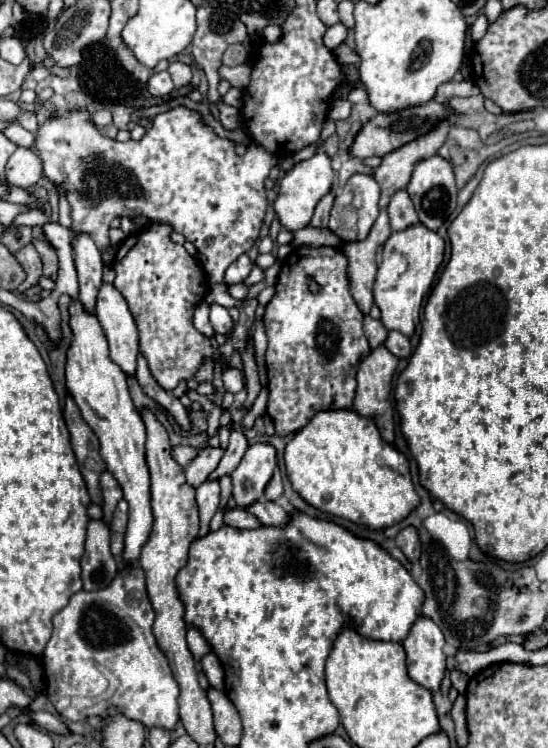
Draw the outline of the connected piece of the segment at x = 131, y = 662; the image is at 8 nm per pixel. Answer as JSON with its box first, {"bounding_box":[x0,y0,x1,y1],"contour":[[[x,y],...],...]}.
{"bounding_box":[43,566,179,732],"contour":[[[127,566],[123,570],[119,570],[119,574],[115,576],[115,580],[107,586],[107,588],[101,588],[97,592],[77,592],[71,596],[69,604],[59,610],[55,616],[53,616],[53,634],[51,634],[51,640],[47,642],[47,648],[43,652],[43,668],[45,668],[45,676],[47,676],[47,696],[49,700],[53,702],[53,706],[57,708],[57,712],[67,718],[67,720],[85,720],[89,716],[109,716],[113,712],[121,712],[133,720],[141,720],[147,728],[163,728],[163,730],[169,730],[173,732],[175,726],[177,726],[177,720],[179,720],[179,708],[177,708],[177,698],[179,698],[179,686],[171,674],[171,668],[169,668],[169,662],[165,658],[165,654],[159,650],[157,642],[155,642],[155,636],[153,636],[153,620],[155,620],[155,612],[153,612],[153,606],[149,602],[149,596],[147,596],[147,590],[145,590],[145,574],[139,566]]]}

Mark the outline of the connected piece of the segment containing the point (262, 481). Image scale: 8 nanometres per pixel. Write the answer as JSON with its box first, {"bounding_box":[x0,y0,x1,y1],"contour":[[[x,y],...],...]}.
{"bounding_box":[231,444,275,508],"contour":[[[253,444],[241,464],[231,474],[233,498],[239,508],[249,508],[263,498],[263,492],[275,472],[275,448],[271,444]]]}

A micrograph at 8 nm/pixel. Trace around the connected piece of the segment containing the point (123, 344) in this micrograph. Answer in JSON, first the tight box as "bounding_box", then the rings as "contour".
{"bounding_box":[97,284,139,378],"contour":[[[103,284],[99,290],[97,320],[109,344],[109,358],[123,370],[125,376],[135,378],[139,354],[135,320],[125,304],[125,298],[111,284]]]}

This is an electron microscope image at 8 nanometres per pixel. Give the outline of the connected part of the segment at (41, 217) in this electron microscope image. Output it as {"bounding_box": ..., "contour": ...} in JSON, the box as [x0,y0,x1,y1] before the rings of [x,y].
{"bounding_box":[15,210,51,226],"contour":[[[29,210],[29,212],[23,212],[15,218],[17,226],[45,226],[47,222],[51,222],[51,218],[39,210]]]}

